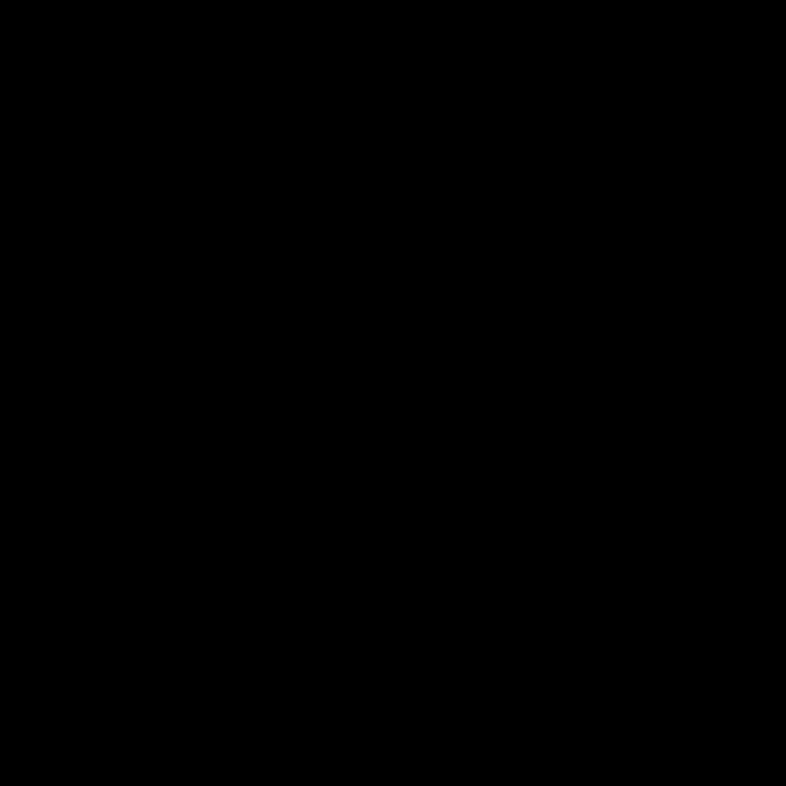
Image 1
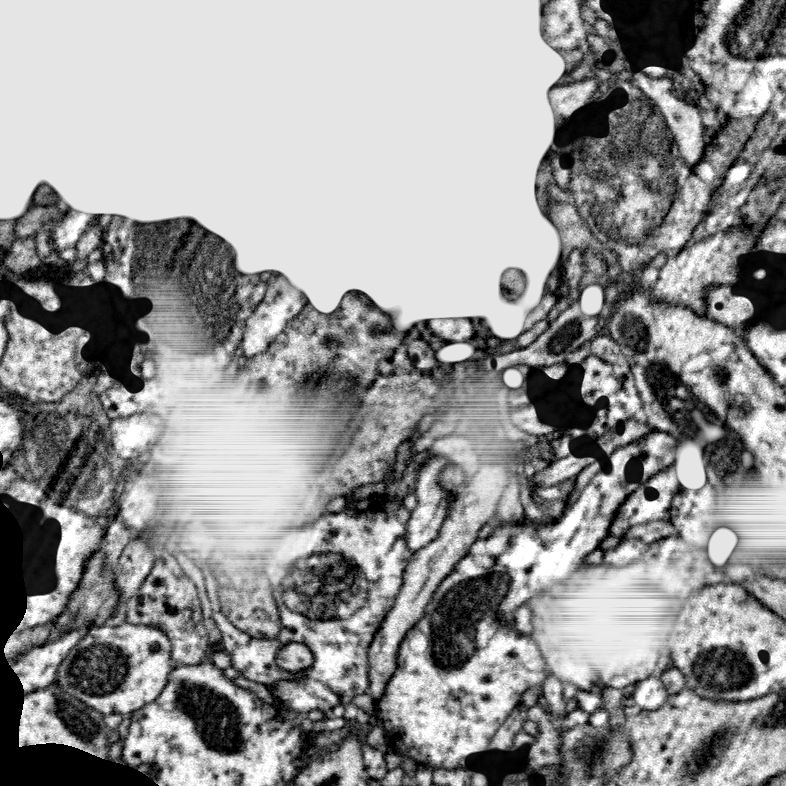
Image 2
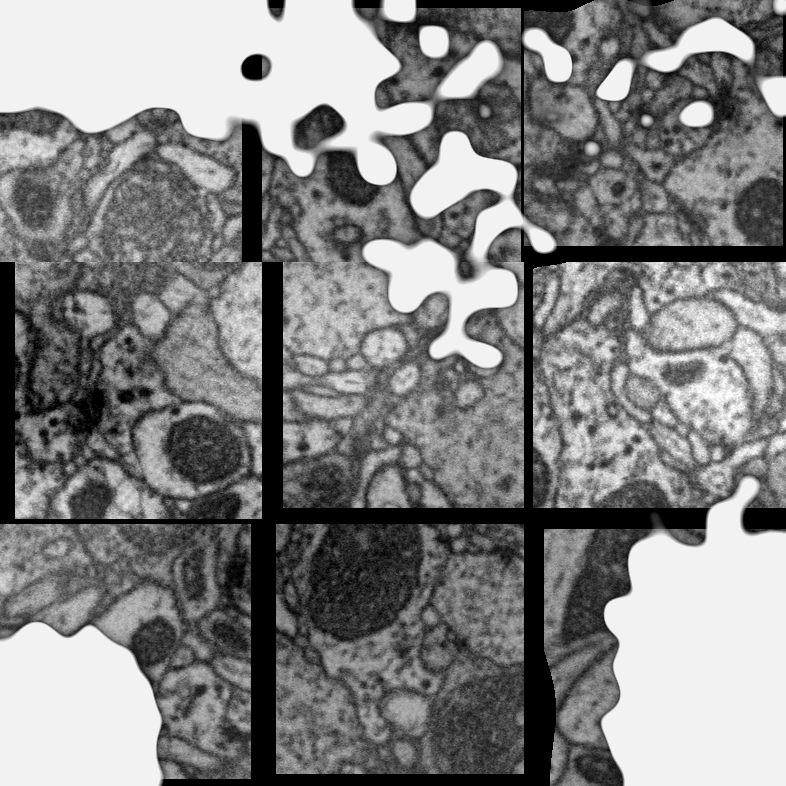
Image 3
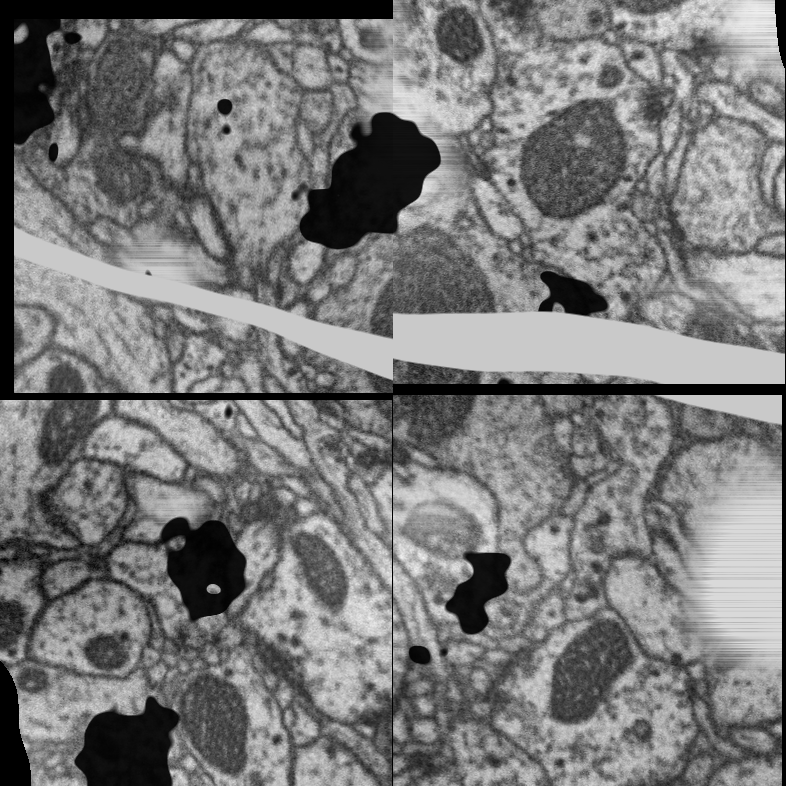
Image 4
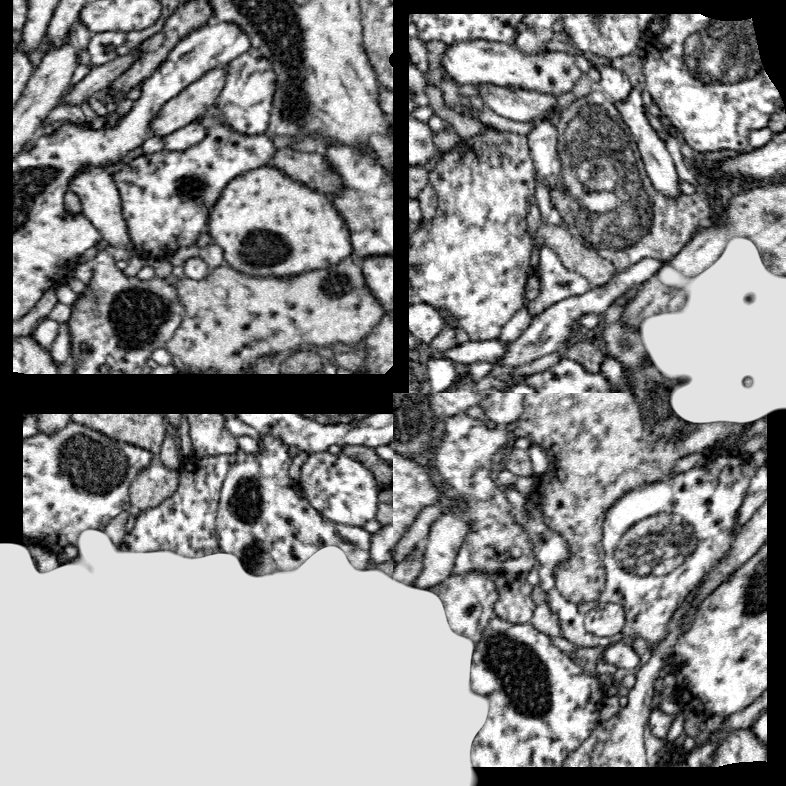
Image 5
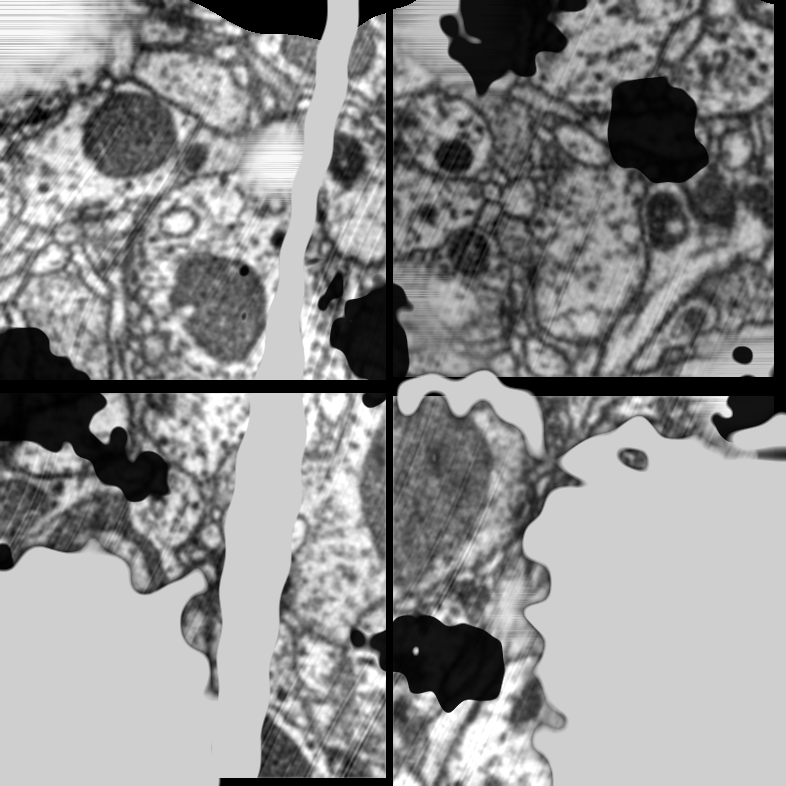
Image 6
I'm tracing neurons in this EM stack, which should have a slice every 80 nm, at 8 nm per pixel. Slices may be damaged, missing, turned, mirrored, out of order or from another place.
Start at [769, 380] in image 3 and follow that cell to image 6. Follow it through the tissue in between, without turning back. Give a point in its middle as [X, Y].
[123, 50]

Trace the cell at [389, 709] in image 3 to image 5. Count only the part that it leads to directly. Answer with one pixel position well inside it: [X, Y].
[452, 396]

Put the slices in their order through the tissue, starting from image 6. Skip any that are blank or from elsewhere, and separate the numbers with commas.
6, 4, 5, 2, 3

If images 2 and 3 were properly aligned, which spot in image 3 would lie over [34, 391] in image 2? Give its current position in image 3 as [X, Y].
[518, 662]

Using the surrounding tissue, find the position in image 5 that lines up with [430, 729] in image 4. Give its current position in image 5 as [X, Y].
[658, 725]

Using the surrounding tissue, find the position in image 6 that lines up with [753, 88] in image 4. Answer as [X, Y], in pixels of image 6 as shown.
[31, 252]

